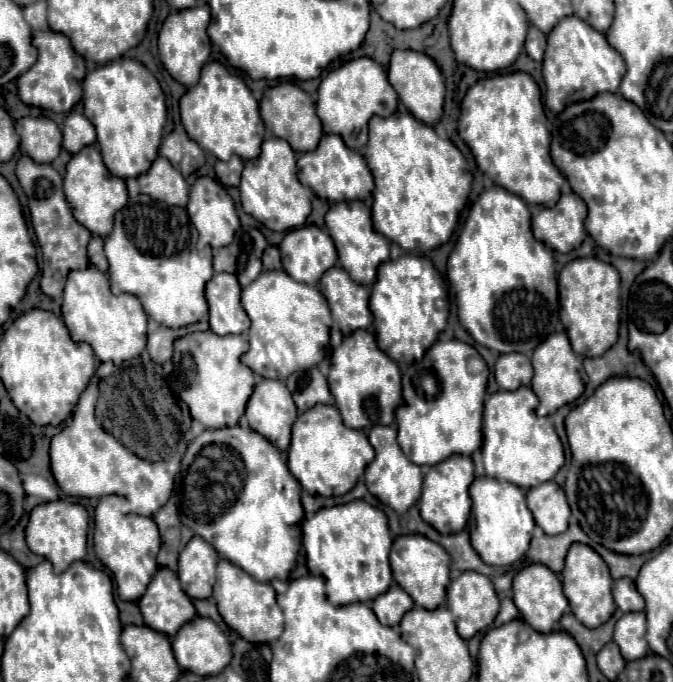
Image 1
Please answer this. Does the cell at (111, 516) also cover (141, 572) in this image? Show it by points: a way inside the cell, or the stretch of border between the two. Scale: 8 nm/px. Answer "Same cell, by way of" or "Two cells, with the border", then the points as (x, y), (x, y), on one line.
Same cell, by way of (128, 539), (136, 567)

